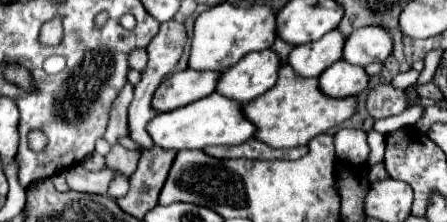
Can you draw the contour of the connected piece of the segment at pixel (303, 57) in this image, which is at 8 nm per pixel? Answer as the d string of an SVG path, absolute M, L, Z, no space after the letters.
M333 30L315 42L295 46L289 52L287 64L301 78L317 78L323 70L341 60L343 42L345 42L343 34L337 34L337 30Z

